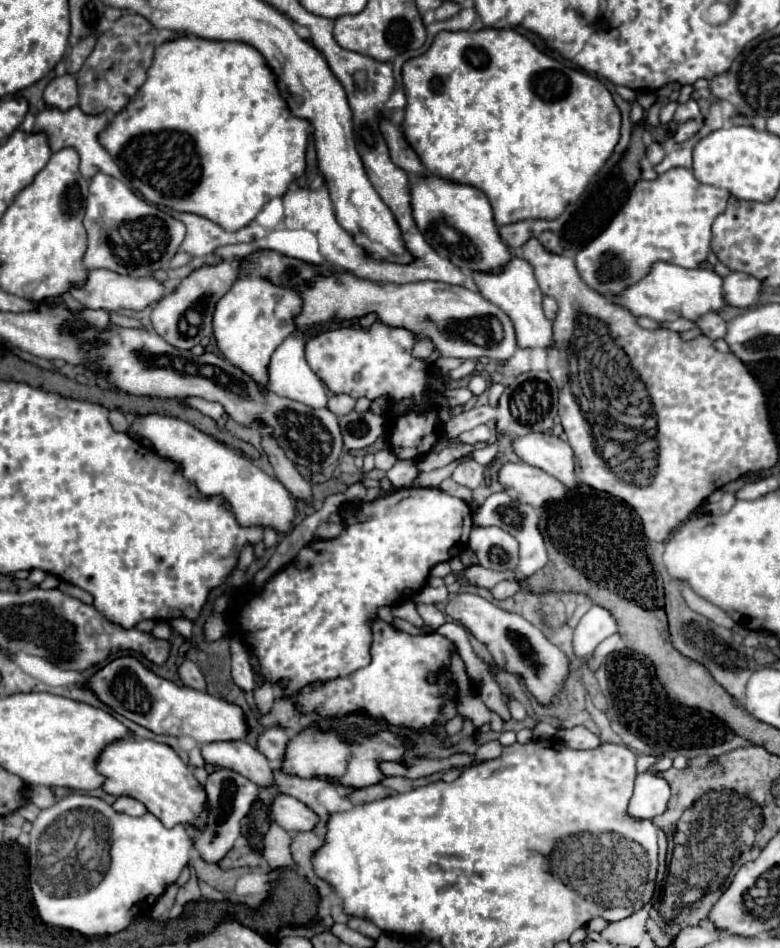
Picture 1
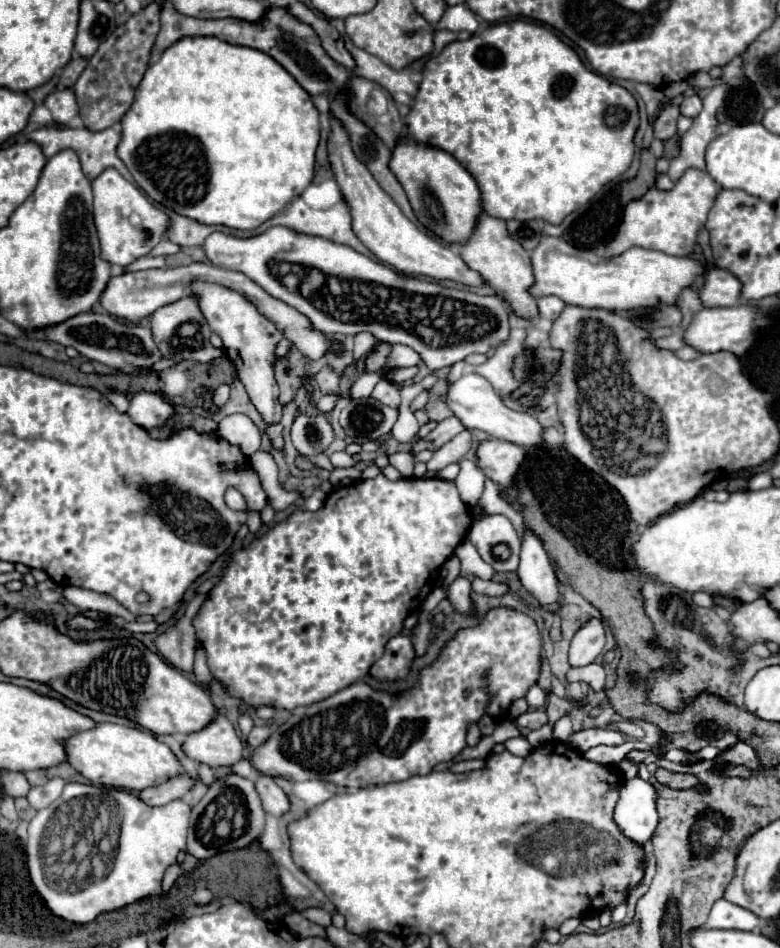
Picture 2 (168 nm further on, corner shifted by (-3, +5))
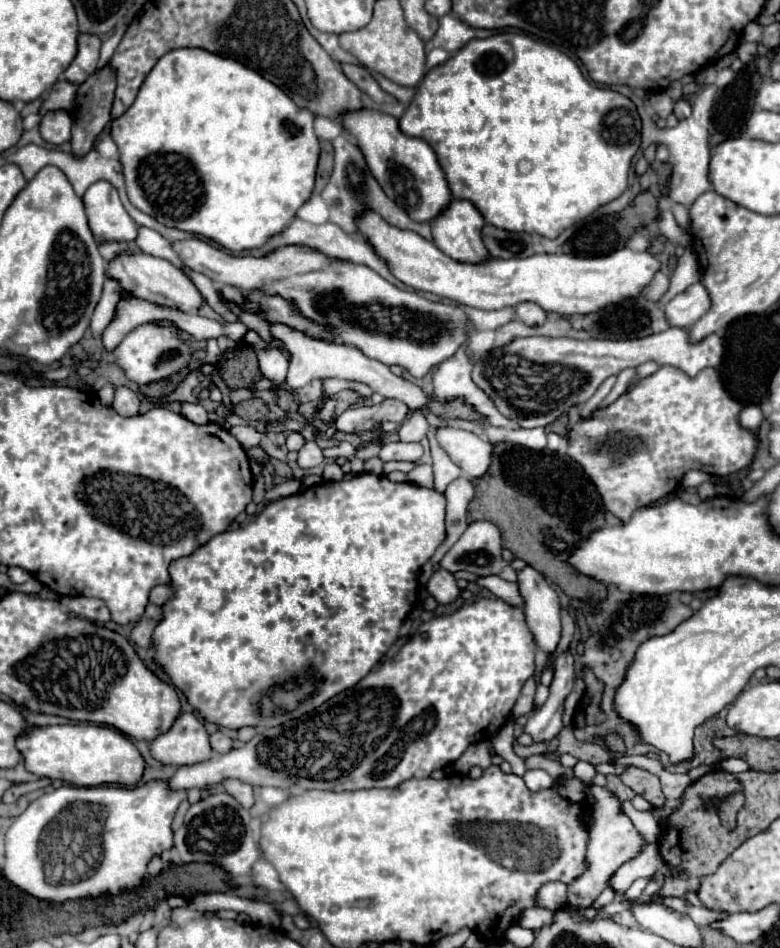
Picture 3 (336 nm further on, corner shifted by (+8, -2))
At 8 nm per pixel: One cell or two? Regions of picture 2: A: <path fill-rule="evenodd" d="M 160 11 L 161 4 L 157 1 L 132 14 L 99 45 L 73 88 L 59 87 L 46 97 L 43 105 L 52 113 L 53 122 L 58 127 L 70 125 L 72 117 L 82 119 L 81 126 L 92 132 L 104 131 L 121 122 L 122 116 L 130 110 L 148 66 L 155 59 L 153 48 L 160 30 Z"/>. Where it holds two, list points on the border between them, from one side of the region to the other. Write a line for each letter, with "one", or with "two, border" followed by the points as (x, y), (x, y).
A: two, border (73, 88), (72, 91), (78, 106), (78, 117)

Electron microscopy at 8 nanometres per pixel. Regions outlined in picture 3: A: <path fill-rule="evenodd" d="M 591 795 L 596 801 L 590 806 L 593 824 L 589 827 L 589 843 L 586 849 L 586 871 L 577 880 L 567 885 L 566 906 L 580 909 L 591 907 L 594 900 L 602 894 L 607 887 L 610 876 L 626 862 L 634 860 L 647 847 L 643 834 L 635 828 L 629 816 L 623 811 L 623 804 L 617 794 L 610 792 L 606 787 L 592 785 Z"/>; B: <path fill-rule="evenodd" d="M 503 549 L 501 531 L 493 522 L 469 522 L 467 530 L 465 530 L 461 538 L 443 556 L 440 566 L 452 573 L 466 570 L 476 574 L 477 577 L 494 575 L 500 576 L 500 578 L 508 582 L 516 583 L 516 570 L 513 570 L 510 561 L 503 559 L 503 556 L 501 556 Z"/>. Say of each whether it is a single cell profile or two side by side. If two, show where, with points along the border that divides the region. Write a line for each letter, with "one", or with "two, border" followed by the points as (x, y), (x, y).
A: one
B: one

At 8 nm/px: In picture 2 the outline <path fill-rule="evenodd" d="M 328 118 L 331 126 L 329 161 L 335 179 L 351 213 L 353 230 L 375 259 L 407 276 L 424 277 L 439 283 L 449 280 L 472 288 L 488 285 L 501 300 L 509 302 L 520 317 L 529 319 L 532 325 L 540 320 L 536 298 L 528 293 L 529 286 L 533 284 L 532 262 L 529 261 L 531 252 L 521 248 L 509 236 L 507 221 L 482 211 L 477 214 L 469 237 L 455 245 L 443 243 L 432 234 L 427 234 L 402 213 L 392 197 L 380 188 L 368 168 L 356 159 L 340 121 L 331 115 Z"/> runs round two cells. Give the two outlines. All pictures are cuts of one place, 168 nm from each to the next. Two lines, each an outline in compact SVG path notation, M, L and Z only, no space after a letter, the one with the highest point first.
M331 115L328 118L331 126L329 161L335 179L351 213L353 230L371 254L374 254L375 259L407 276L424 277L439 283L449 280L472 288L487 286L488 282L483 278L483 274L471 269L471 266L463 261L463 257L457 254L454 245L443 243L439 238L422 231L402 213L392 197L380 188L368 168L356 159L340 121Z
M485 211L480 212L477 214L472 233L464 242L455 243L454 249L471 269L483 274L495 295L509 302L516 314L529 319L532 325L540 320L536 298L529 296L528 293L529 286L533 284L532 262L529 261L531 252L521 248L521 245L509 236L507 221L491 216Z

